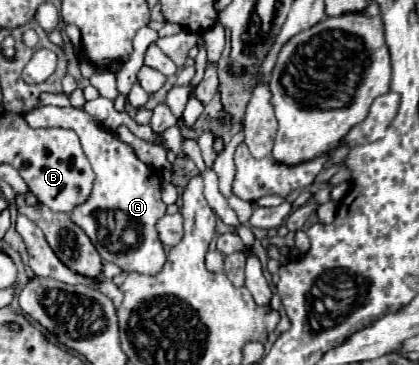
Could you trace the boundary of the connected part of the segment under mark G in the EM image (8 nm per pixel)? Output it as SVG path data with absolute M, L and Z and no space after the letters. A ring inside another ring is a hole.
M39 106L23 114L31 128L59 126L73 130L83 146L87 160L95 172L93 190L87 202L79 204L71 212L71 220L91 238L103 260L117 264L123 272L157 274L165 264L165 250L157 238L155 222L165 214L165 204L159 190L159 174L143 164L135 152L121 142L113 132L99 126L87 112L77 108Z

